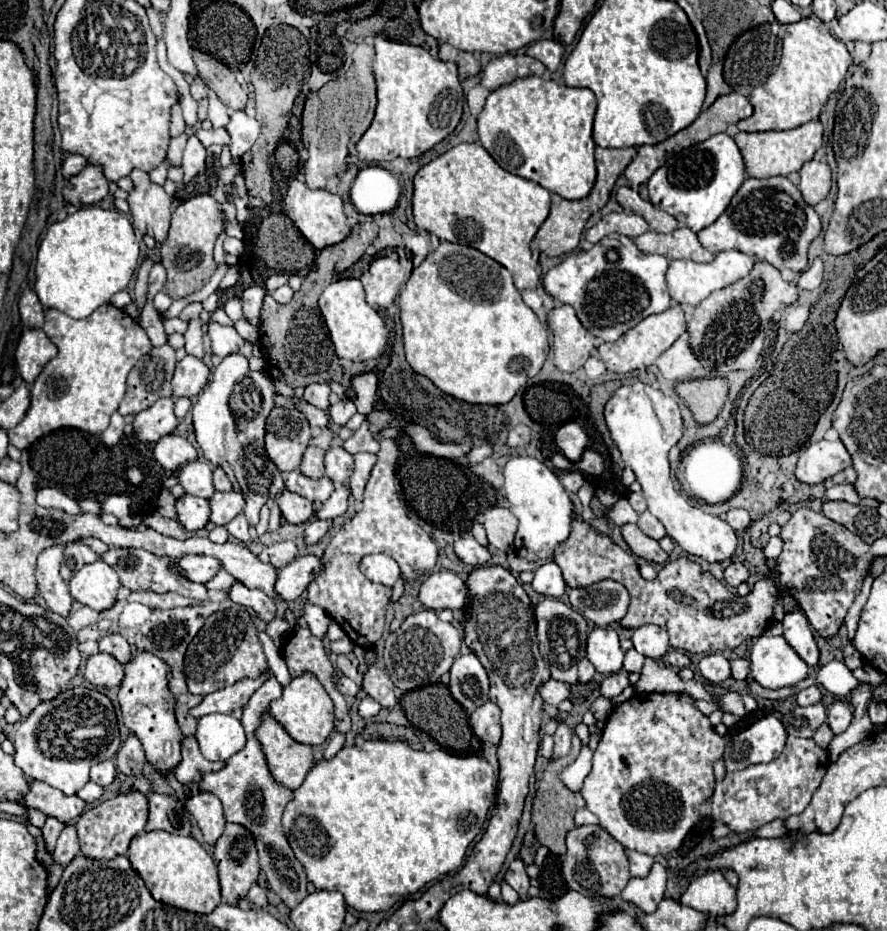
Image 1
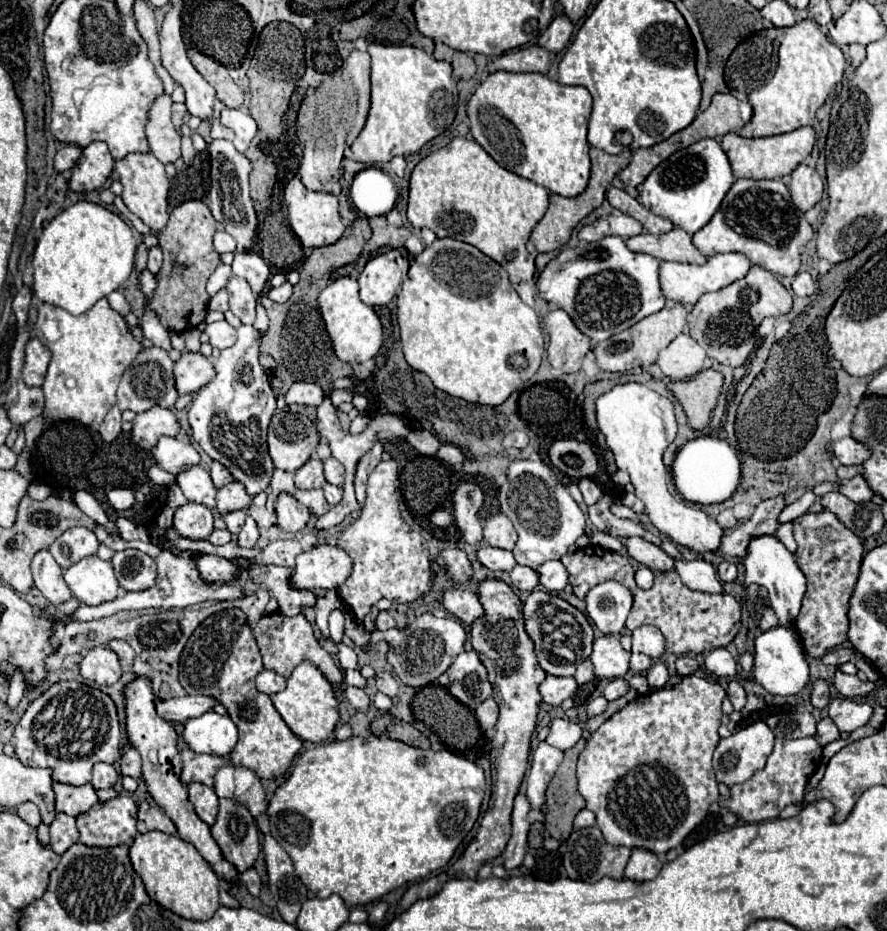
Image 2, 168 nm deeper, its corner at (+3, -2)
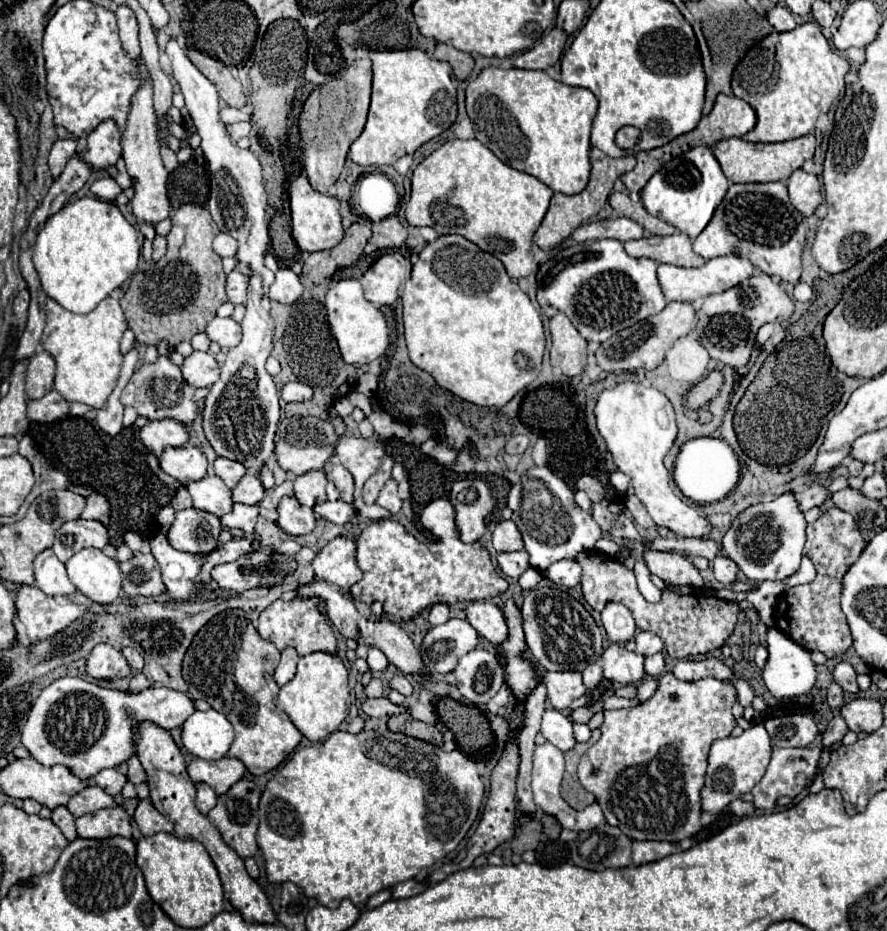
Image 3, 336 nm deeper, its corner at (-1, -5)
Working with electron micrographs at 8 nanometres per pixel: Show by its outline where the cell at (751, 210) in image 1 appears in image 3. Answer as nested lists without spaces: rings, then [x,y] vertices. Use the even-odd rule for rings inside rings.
[[[775,183],[731,185],[725,199],[713,213],[709,225],[693,241],[693,251],[703,259],[719,255],[747,257],[757,269],[769,277],[777,277],[795,285],[801,277],[801,251],[805,247],[805,221],[789,203],[787,187]]]

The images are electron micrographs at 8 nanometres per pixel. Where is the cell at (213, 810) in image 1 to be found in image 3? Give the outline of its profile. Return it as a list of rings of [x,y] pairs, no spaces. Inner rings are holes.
[[[197,783],[197,799],[195,799],[197,809],[199,809],[203,815],[207,815],[207,813],[215,807],[215,803],[217,803],[215,791],[213,791],[207,783]]]

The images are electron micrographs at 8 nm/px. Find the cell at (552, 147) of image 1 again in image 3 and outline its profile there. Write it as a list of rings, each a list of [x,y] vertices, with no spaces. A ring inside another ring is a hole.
[[[487,67],[479,73],[479,77],[475,81],[471,81],[467,85],[467,115],[469,119],[473,121],[475,125],[475,139],[479,139],[485,147],[489,147],[505,165],[517,169],[517,171],[523,171],[523,173],[529,173],[537,179],[541,179],[545,185],[549,185],[553,191],[557,193],[565,193],[565,195],[575,195],[575,193],[581,193],[589,181],[589,171],[591,171],[591,165],[589,165],[589,133],[591,133],[591,123],[593,123],[593,117],[597,113],[597,97],[589,91],[589,89],[583,89],[583,87],[569,87],[561,81],[555,81],[551,79],[545,71],[529,71],[529,69],[501,69],[501,67]]]

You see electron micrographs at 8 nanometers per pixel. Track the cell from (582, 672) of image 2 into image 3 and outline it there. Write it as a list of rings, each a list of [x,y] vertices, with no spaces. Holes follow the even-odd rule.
[[[591,663],[591,665],[583,671],[583,681],[585,681],[585,687],[587,687],[589,691],[593,691],[593,689],[599,685],[601,679],[603,679],[603,669],[601,669],[599,663]]]

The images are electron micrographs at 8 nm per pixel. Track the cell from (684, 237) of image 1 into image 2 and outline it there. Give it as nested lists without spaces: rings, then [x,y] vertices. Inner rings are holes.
[[[673,228],[667,234],[639,234],[627,240],[627,248],[631,252],[643,252],[655,256],[659,260],[673,262],[689,262],[689,264],[705,264],[707,258],[693,246],[691,236],[683,228]]]

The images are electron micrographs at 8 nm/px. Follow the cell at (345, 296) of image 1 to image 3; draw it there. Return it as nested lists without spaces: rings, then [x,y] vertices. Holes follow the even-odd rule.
[[[357,279],[337,281],[337,285],[331,287],[327,293],[325,307],[327,307],[327,319],[329,319],[331,333],[337,339],[337,345],[339,345],[339,351],[345,363],[367,365],[385,353],[389,345],[389,329],[387,329],[385,317],[377,307],[373,307],[365,299],[363,287]]]

